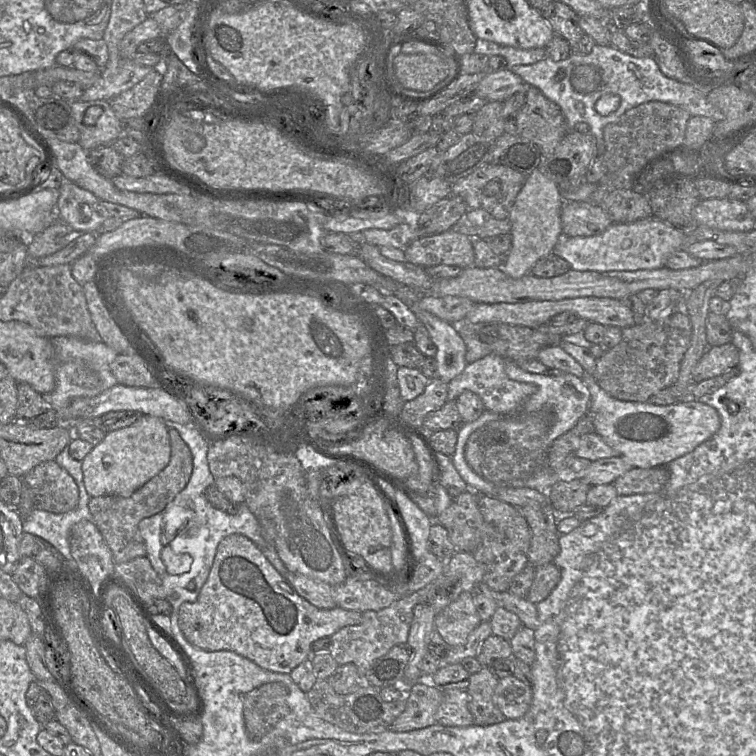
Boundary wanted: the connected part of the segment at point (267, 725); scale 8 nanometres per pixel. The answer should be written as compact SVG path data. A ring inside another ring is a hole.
M280 682L261 685L248 692L243 702L243 720L247 736L259 741L290 713L288 689Z

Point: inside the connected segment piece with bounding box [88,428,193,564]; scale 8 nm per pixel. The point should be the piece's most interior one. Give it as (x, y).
(117, 518)

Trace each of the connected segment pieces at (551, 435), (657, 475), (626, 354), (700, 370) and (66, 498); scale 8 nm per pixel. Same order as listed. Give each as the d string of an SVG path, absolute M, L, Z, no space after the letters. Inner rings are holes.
M504 359L504 370L510 379L530 383L536 387L536 391L522 403L521 412L518 414L532 414L542 410L551 410L553 412L552 425L548 429L548 446L555 439L571 430L588 413L590 392L581 378L573 374L549 376L527 372L517 362L510 359Z
M667 466L633 467L612 484L619 495L659 493L669 480Z
M666 308L655 321L645 321L622 329L622 339L596 359L592 376L611 397L631 402L647 402L658 391L673 385L678 377L681 362L688 350L692 325L683 311Z
M729 342L721 346L708 347L692 371L694 383L719 376L738 367L739 351Z
M55 460L37 465L22 480L33 492L34 509L61 514L78 506L79 487Z

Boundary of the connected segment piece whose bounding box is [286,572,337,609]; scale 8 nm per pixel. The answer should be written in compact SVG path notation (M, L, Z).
M291 572L287 573L286 580L299 596L307 600L313 606L319 609L332 609L337 607L331 595L330 585Z

